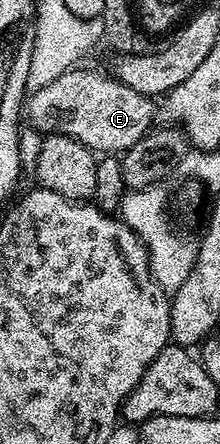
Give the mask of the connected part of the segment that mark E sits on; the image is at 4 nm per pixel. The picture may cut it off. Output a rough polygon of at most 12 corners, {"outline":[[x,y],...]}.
{"outline":[[68,70],[27,99],[44,136],[119,155],[153,99],[111,73]]}

